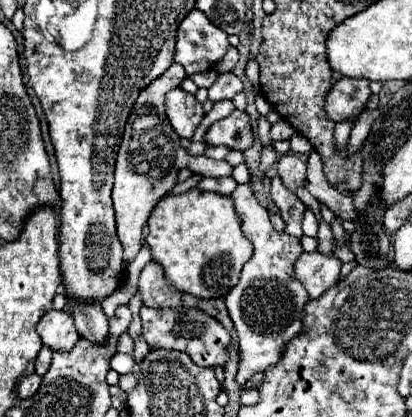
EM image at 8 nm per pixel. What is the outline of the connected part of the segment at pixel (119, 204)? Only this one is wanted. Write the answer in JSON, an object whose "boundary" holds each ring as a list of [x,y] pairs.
{"boundary":[[[174,62],[158,80],[150,82],[150,86],[146,86],[142,90],[142,94],[138,94],[138,100],[134,102],[130,118],[124,128],[124,136],[120,142],[118,156],[116,156],[116,180],[114,180],[114,188],[112,188],[112,200],[114,200],[114,210],[116,210],[116,228],[118,228],[118,238],[122,242],[122,248],[124,248],[124,262],[134,260],[134,256],[138,254],[138,250],[144,242],[142,238],[144,238],[146,220],[148,220],[152,208],[156,206],[156,202],[176,184],[176,172],[180,168],[190,166],[190,170],[198,170],[198,172],[202,172],[202,176],[212,176],[212,178],[230,176],[230,170],[234,170],[226,160],[222,160],[218,164],[216,164],[216,160],[212,160],[206,170],[202,166],[204,164],[202,158],[194,160],[180,146],[180,138],[166,118],[164,98],[172,88],[178,88],[184,78],[186,78],[186,70],[182,70],[182,64]]]}

